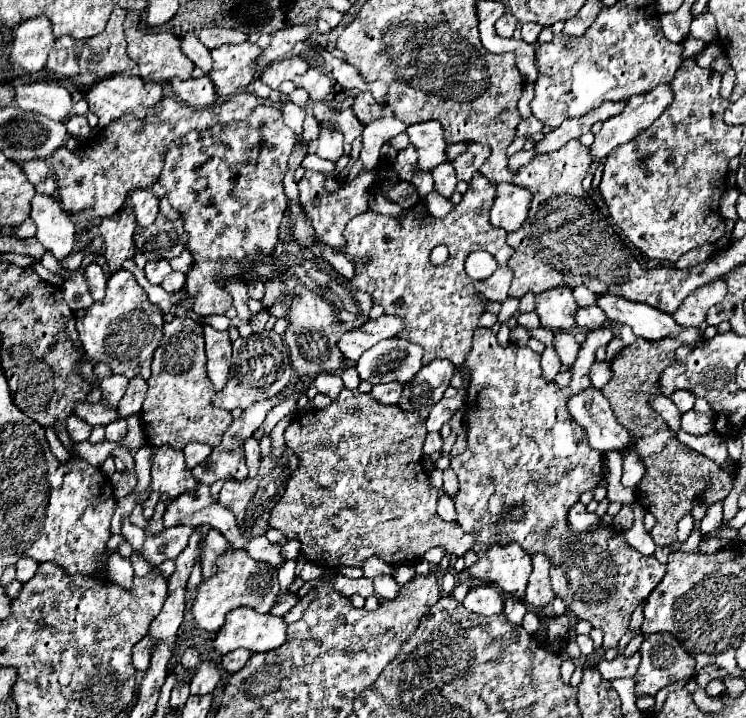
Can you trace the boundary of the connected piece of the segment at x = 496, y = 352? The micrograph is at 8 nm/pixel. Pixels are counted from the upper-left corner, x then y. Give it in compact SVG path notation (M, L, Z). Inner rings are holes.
M610 327L590 331L580 345L578 357L570 369L572 381L568 387L558 387L554 381L546 381L540 371L540 355L530 347L518 347L516 343L500 345L492 329L476 329L472 337L472 351L466 355L466 367L472 371L466 399L468 417L468 449L452 459L452 469L458 475L460 491L454 497L458 525L464 533L476 537L474 551L484 555L492 545L518 543L528 553L544 553L552 561L552 589L556 597L562 597L566 607L578 617L590 621L592 627L604 631L604 649L618 645L620 637L628 631L634 609L648 599L650 591L662 581L666 567L656 557L646 557L628 547L624 539L608 537L604 529L588 531L584 537L574 535L568 529L568 511L580 499L580 493L590 491L604 479L602 453L592 449L586 439L586 431L566 411L566 399L574 391L590 385L588 369L594 363L598 347L608 345L614 331ZM510 507L524 507L524 517L518 521L502 521L502 513Z

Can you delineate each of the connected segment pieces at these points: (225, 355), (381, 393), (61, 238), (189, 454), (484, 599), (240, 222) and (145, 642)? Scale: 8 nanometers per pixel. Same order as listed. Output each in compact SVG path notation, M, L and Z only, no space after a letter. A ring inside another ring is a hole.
M204 325L204 341L206 341L208 377L216 389L222 387L222 383L226 383L232 359L232 343L228 339L228 331L216 331L212 325Z
M384 383L384 385L376 385L370 395L374 399L378 399L378 403L396 405L398 399L400 399L400 393L402 393L402 385L400 383Z
M36 193L30 207L30 217L36 223L36 239L56 259L68 257L74 251L76 227L70 221L70 215L62 209L60 201L56 197Z
M188 443L184 447L184 455L186 455L186 465L192 469L198 463L202 463L208 455L212 453L212 447L208 447L206 443Z
M482 585L470 589L462 605L478 615L500 615L504 611L504 597L496 587Z
M258 105L248 119L238 123L214 125L206 131L190 131L180 141L170 145L160 183L166 189L170 205L184 215L184 229L190 235L188 251L194 257L194 267L186 275L186 291L194 299L194 313L224 315L232 307L232 297L216 285L216 277L226 275L240 281L244 279L246 265L250 265L260 255L274 253L278 227L288 201L282 179L286 175L292 147L294 131L284 125L280 109L274 105Z
M146 635L142 641L138 641L134 645L132 651L132 663L138 671L146 671L150 667L150 659L152 659L152 647L154 647L154 639L150 635Z

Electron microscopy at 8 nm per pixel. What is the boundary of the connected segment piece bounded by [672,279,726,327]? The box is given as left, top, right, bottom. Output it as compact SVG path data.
M722 279L710 281L696 291L692 291L682 305L672 313L674 321L682 327L698 327L706 321L706 313L712 305L720 303L726 297L726 283Z

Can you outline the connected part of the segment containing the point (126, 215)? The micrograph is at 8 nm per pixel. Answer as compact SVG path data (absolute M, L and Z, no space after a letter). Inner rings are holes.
M130 201L124 203L122 211L116 217L104 219L100 225L100 233L104 235L106 247L106 263L112 273L118 271L126 259L134 257L134 227L136 219Z

